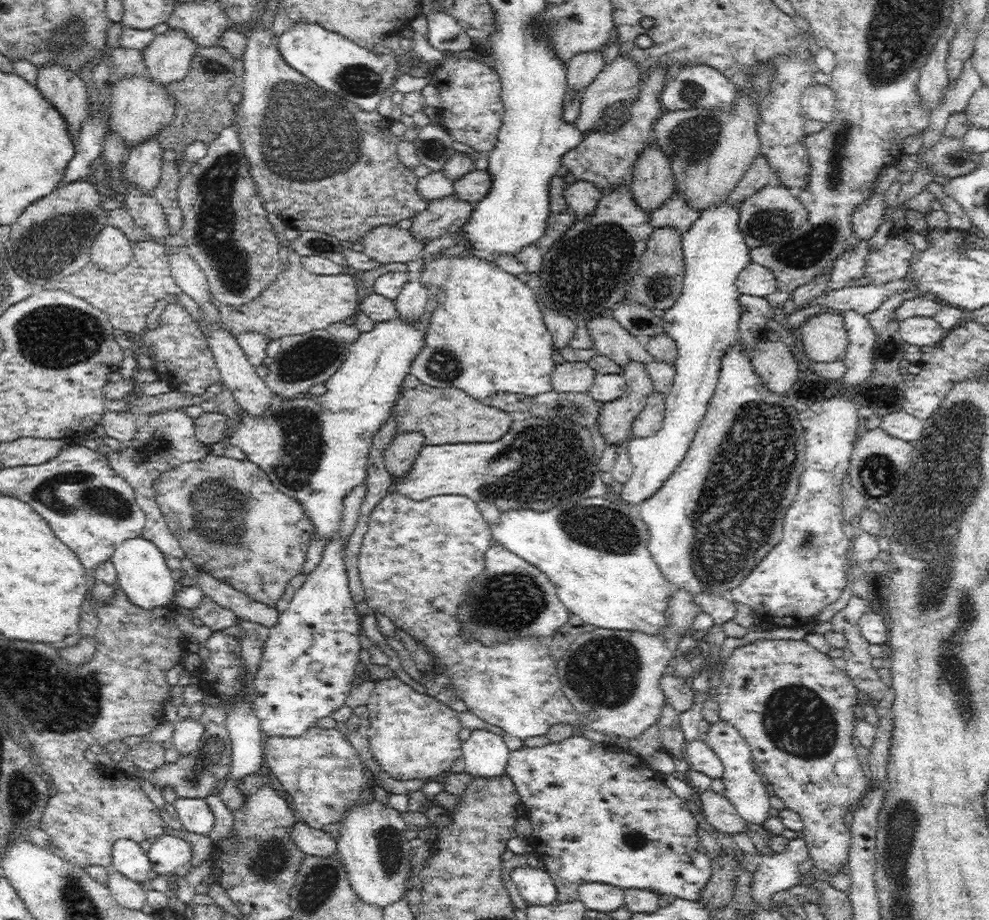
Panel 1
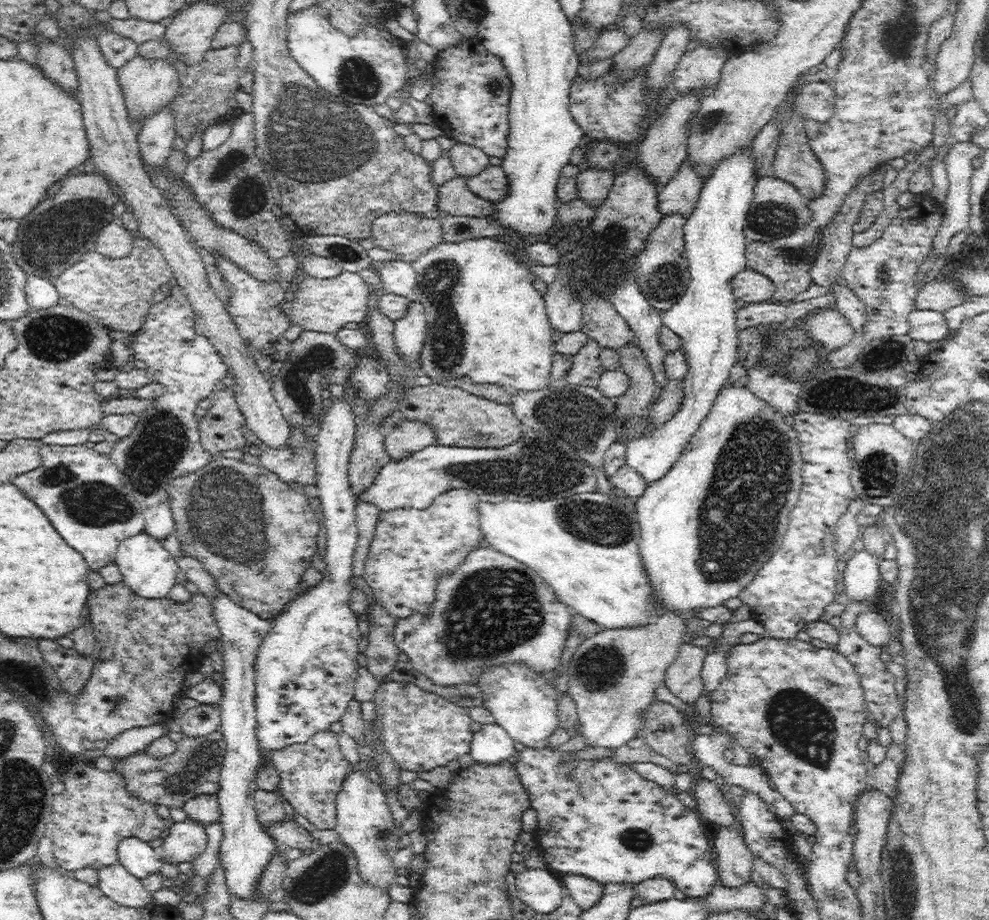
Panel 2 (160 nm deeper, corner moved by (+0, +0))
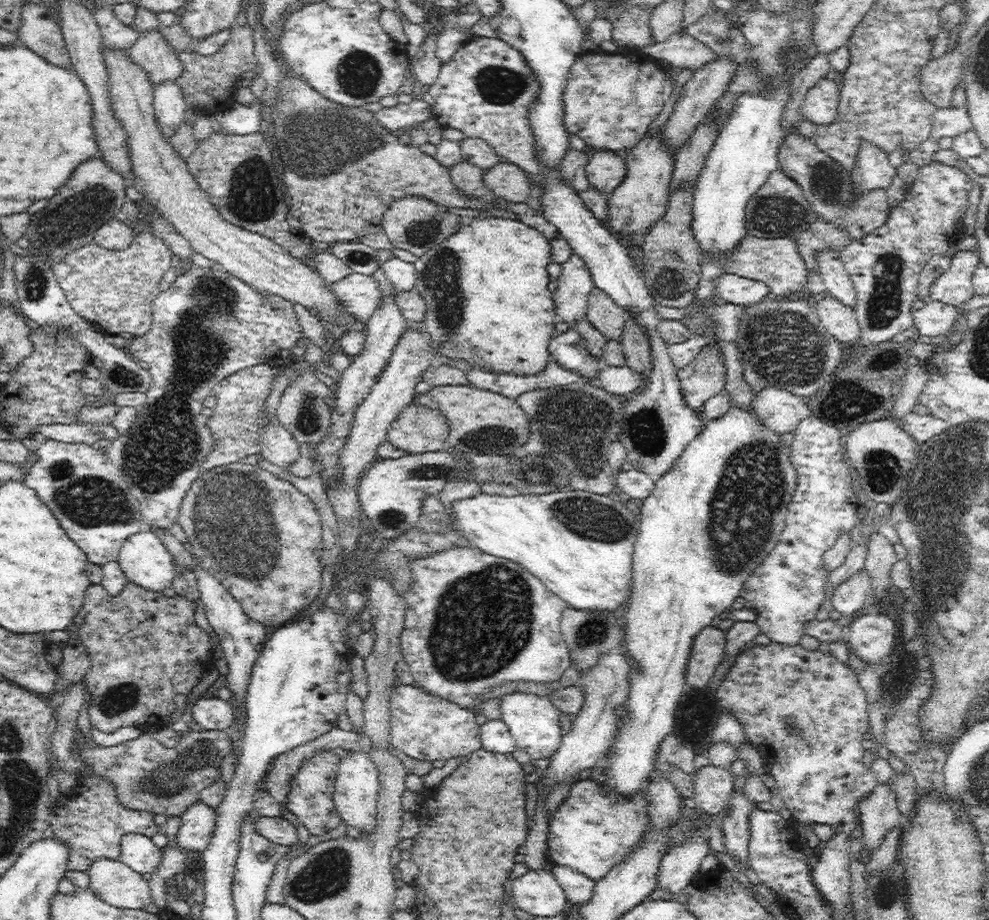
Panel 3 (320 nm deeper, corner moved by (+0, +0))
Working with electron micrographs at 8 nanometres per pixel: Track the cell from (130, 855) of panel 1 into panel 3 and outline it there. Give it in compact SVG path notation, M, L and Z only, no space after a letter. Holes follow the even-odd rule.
M128 833L121 838L120 860L138 874L152 873L160 864L161 856L161 848L154 845L149 836Z

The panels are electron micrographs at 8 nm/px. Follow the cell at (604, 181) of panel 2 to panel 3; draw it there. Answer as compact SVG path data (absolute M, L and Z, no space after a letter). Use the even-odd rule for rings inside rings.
M614 151L597 152L590 157L585 173L591 186L608 195L626 176L625 158Z

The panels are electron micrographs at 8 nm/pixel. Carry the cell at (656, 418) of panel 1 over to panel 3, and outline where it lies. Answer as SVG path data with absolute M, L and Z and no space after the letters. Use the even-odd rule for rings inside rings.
M706 345L691 363L677 369L686 405L698 413L708 398L722 392L725 389L725 368L721 351Z

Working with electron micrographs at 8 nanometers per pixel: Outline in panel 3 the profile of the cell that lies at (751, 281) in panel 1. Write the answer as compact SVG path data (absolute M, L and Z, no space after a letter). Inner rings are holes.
M722 273L713 283L721 302L748 306L770 296L767 284L734 273Z

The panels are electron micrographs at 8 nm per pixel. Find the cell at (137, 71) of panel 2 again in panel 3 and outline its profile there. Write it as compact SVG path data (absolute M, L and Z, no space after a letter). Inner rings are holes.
M159 30L139 34L138 40L128 50L132 61L146 71L154 86L164 81L176 81L183 71L177 53Z

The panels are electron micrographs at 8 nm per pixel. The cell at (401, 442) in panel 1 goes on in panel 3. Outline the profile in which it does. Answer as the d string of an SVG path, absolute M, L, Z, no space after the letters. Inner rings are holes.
M413 400L390 425L387 440L408 453L419 454L442 451L449 432L446 416Z

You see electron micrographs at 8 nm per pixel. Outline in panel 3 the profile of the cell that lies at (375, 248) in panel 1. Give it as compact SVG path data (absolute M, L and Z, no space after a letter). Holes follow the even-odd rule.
M405 196L396 199L387 208L380 220L380 226L396 249L410 251L417 257L433 251L441 242L448 240L464 225L460 215L452 213L448 208L434 203L426 197Z

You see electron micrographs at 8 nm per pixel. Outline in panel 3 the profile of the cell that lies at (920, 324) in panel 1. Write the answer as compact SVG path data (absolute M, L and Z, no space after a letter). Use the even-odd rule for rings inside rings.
M929 300L922 308L913 312L913 324L917 334L940 336L950 331L958 315L957 307Z

